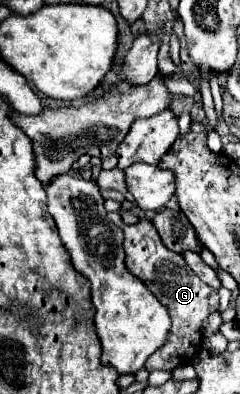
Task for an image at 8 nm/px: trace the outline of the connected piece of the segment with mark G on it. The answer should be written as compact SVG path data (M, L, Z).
M111 212L107 218L123 230L123 250L125 250L125 266L127 270L137 276L145 286L157 296L157 300L169 310L171 314L171 334L169 340L163 348L159 348L153 356L149 356L145 368L149 372L153 370L175 370L183 364L189 362L189 358L183 358L181 354L199 354L201 344L203 344L203 334L201 334L201 324L203 320L213 314L219 308L219 296L215 288L209 288L193 270L185 264L185 260L177 254L165 248L161 242L155 226L149 220L139 220L133 226L123 224L121 216Z

